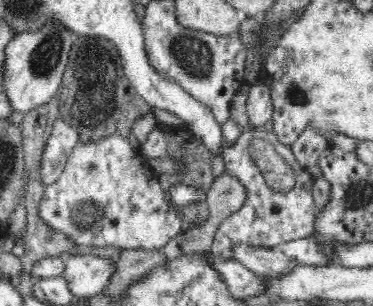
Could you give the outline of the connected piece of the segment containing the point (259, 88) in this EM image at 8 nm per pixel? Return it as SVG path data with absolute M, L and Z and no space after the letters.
M261 78L250 84L246 109L251 127L264 126L273 117L270 87Z

